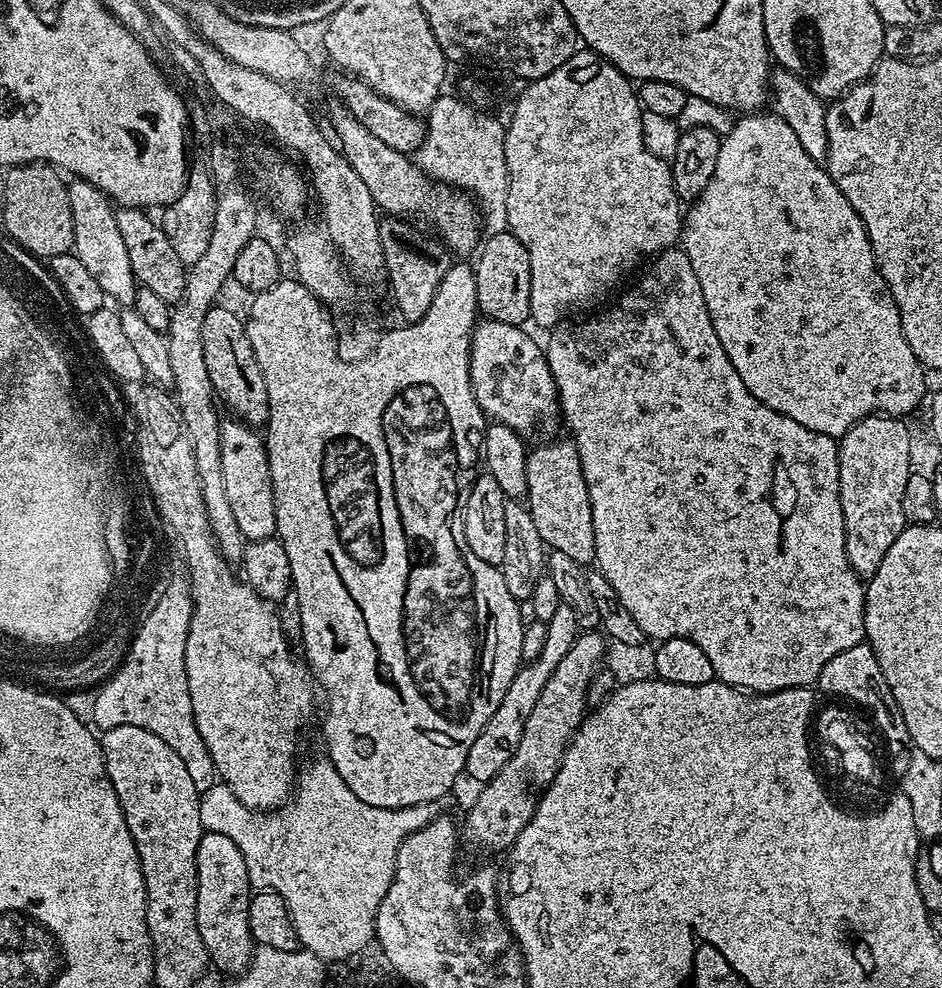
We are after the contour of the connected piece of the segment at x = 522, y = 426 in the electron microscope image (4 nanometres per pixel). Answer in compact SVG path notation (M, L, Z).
M487 318L481 319L477 323L476 327L472 330L472 345L470 346L470 386L474 390L474 398L478 402L478 406L484 412L485 417L489 421L497 424L505 424L514 430L517 434L523 438L529 438L535 434L539 428L556 428L561 427L562 424L562 413L560 411L560 394L552 377L552 371L548 365L548 358L543 347L540 348L536 345L536 340L532 336L527 336L524 333L525 329L518 324L507 324L506 322L498 322L497 320L490 320Z

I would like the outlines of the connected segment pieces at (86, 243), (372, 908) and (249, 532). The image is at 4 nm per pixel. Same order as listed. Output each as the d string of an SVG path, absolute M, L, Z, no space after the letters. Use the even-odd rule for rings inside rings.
M79 178L67 181L70 211L73 214L73 244L71 251L90 270L98 286L102 286L105 297L117 300L120 306L132 306L136 302L138 281L134 270L130 270L130 257L126 255L126 242L118 231L117 209L104 192L90 182Z
M327 758L312 760L305 768L303 765L294 781L290 799L266 812L255 812L242 806L223 782L200 793L201 829L226 834L226 838L242 850L253 889L276 892L284 899L301 945L325 962L344 960L364 952L367 944L373 943L378 906L382 906L382 898L386 898L390 890L390 882L396 873L398 850L406 837L422 830L422 826L435 820L437 815L436 804L383 808L362 802L362 798L342 782L342 774L338 774Z
M228 418L221 423L220 441L222 442L222 482L242 530L245 541L265 540L276 536L276 515L274 514L274 490L270 482L270 462L268 449L257 429Z

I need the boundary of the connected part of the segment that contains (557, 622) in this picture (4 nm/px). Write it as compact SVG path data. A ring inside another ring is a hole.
M561 602L558 610L554 610L554 618L546 621L546 642L542 642L542 650L538 658L531 662L521 663L520 668L514 674L514 682L510 682L510 690L506 690L506 698L498 702L498 710L490 714L490 722L482 726L482 734L474 738L474 746L470 746L470 754L466 754L466 766L464 767L467 779L487 782L514 758L514 750L518 750L518 742L522 742L522 730L526 718L534 711L534 706L538 702L538 694L542 694L542 686L546 686L550 674L554 674L554 669L562 658L566 658L566 650L570 650L572 643L576 641L582 629L574 610L570 606Z

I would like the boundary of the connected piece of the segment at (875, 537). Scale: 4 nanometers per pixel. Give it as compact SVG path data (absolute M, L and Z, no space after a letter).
M873 414L857 420L855 426L838 440L840 454L840 501L842 502L842 518L846 534L846 558L856 575L867 578L878 570L882 558L886 558L886 550L894 546L898 534L906 527L902 510L902 494L906 490L906 482L914 471L912 436L903 419L883 414Z

